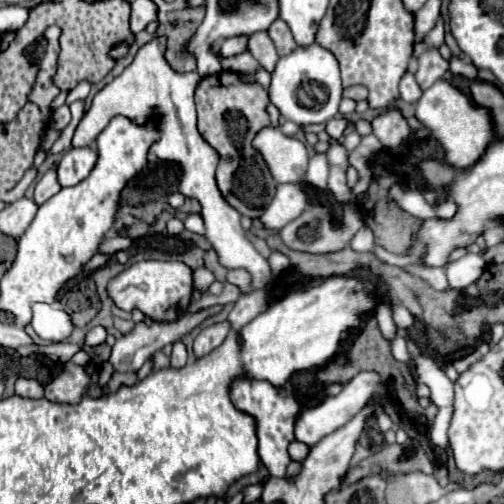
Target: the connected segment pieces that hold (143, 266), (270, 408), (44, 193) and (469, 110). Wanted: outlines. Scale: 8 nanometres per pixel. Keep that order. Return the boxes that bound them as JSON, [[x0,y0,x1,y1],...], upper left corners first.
[[108,260,194,320],[230,374,300,478],[34,164,60,204],[416,78,496,170]]

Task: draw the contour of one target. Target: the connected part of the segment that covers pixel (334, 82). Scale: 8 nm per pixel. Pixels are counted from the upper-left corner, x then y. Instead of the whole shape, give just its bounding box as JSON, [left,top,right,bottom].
[270,44,342,124]

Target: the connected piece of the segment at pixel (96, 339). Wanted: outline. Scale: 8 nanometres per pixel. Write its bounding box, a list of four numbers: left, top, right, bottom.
[86,326,106,346]

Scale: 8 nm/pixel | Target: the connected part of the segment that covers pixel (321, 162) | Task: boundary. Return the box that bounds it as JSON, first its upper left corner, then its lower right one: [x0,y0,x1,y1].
[306,152,328,190]

